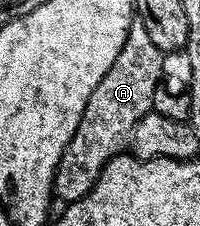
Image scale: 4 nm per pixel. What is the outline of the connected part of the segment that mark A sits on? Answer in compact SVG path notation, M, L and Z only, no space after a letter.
M134 20L128 31L128 39L124 39L124 47L120 47L120 55L116 55L116 63L112 63L112 67L108 67L108 75L104 75L104 79L96 83L96 91L92 91L88 99L88 107L84 107L80 127L76 127L76 135L72 135L56 167L53 196L57 200L59 197L62 203L69 203L79 201L84 195L88 195L88 191L92 191L92 187L97 183L102 167L119 153L127 152L130 136L134 134L136 123L140 123L140 119L144 119L144 115L154 108L154 92L158 85L163 84L163 56L163 53L156 47L156 43L152 43L148 31L144 31L141 21Z

